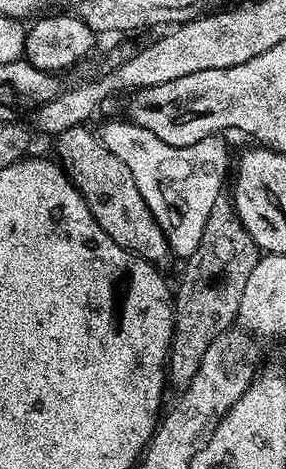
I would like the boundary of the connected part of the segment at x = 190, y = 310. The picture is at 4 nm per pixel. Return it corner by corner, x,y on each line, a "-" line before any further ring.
221,193
207,216
199,248
184,259
185,271
181,274
181,283
175,286
175,297
171,302
173,339
169,345
167,382
172,389
174,386
174,391
184,390
191,380
195,380
199,363
203,361
207,348
211,348
215,336
227,332
237,322
243,288
261,256
262,251
257,249
255,240
251,240
251,232
247,232
239,220
232,197

